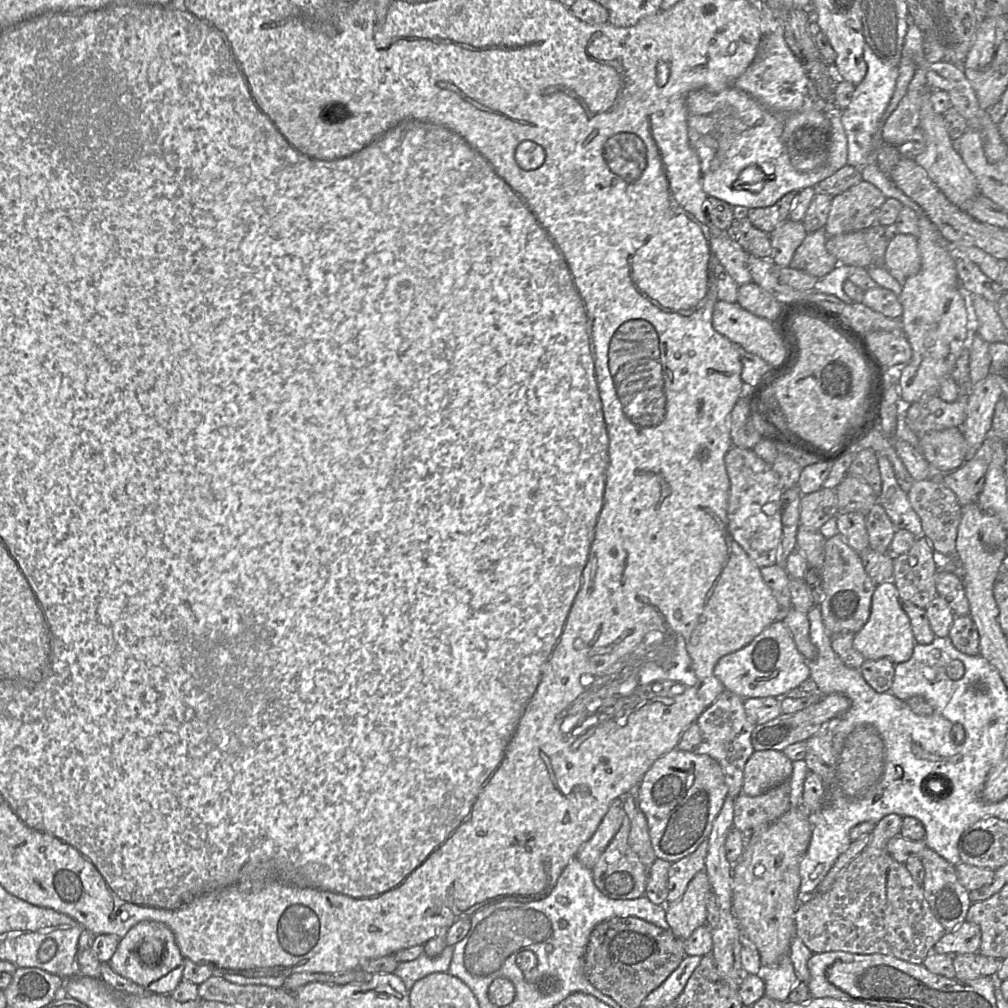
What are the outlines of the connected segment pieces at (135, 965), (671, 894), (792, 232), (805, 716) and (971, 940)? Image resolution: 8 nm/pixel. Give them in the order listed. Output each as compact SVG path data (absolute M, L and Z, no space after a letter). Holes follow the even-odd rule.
M141 921L120 938L117 949L108 963L117 974L146 988L148 992L170 994L182 980L183 959L175 936L167 925L158 921ZM145 938L157 938L163 944L161 959L155 966L146 965L138 955L137 949Z
M703 841L699 847L688 856L671 863L668 869L668 884L666 904L676 902L684 894L693 877L705 868L708 852L708 841Z
M788 219L781 223L769 234L772 246L770 260L779 267L789 267L796 249L807 234L802 222Z
M835 693L824 696L819 702L801 711L782 714L764 724L755 726L751 734L754 751L777 750L783 751L787 746L800 741L806 741L813 736L821 725L831 719L842 716L851 705L851 701L843 694Z
M964 921L954 930L946 932L934 945L932 952L951 955L975 953L978 952L980 943L980 927Z

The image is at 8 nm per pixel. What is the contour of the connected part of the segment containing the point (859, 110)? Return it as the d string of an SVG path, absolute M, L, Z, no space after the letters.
M866 45L863 57L867 64L867 73L857 86L851 98L850 104L841 111L840 121L847 137L848 158L847 164L861 169L862 180L876 186L886 198L893 198L900 201L904 206L911 208L917 215L925 215L922 208L907 197L890 179L889 175L883 173L873 160L879 147L879 122L889 105L896 88L899 77L898 67L884 63Z

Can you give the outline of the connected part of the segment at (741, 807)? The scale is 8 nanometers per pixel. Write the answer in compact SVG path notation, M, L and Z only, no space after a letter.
M789 781L758 796L740 794L734 801L734 827L747 839L754 832L764 832L790 810Z

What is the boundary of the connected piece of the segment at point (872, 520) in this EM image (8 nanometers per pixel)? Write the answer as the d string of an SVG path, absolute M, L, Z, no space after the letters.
M879 503L865 515L865 526L870 548L881 554L888 554L891 541L898 529Z

